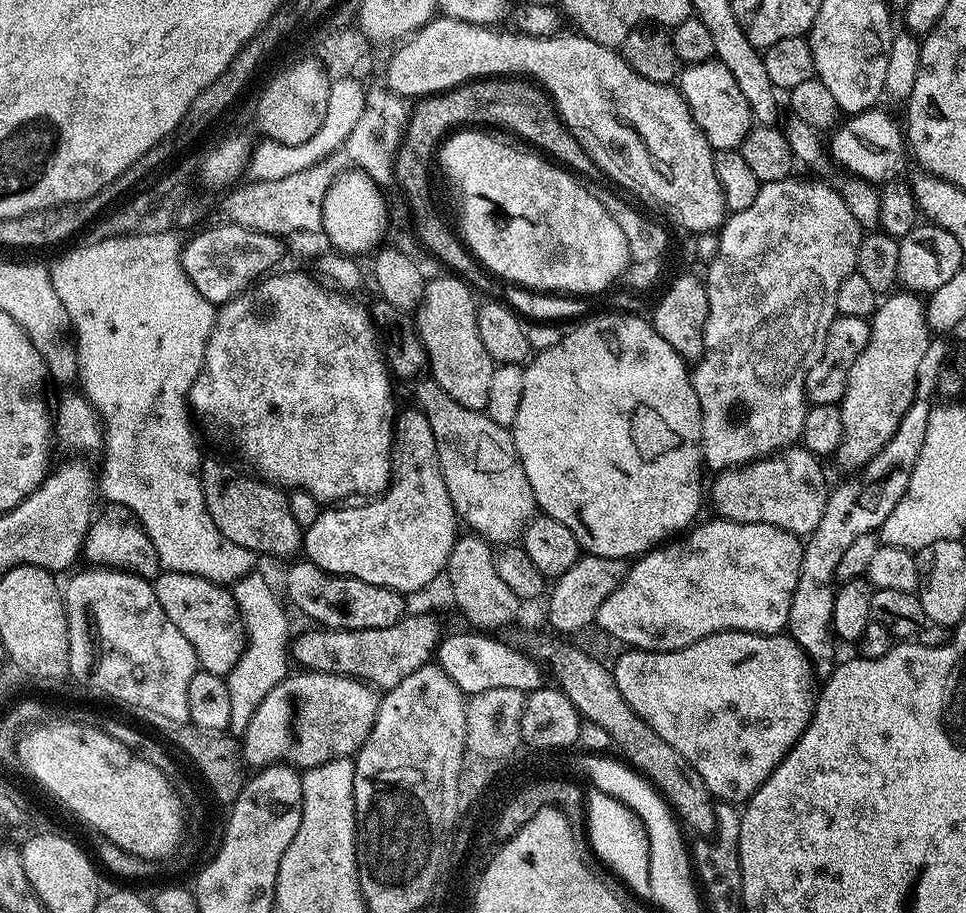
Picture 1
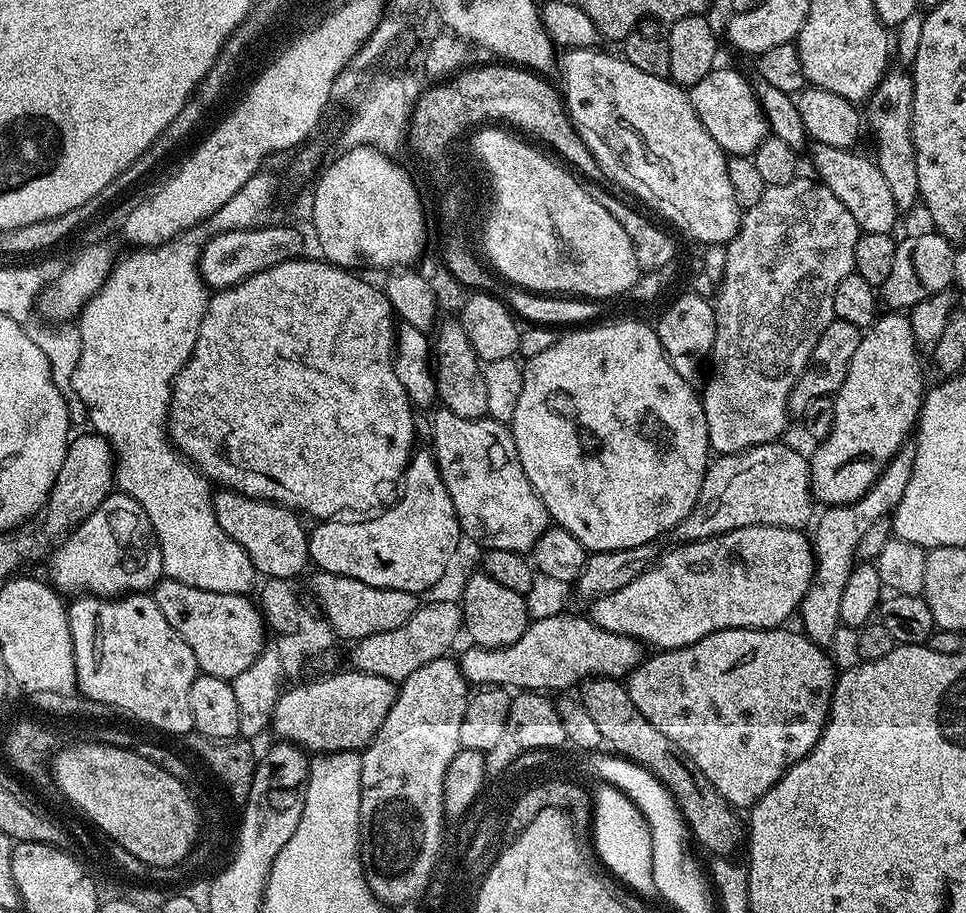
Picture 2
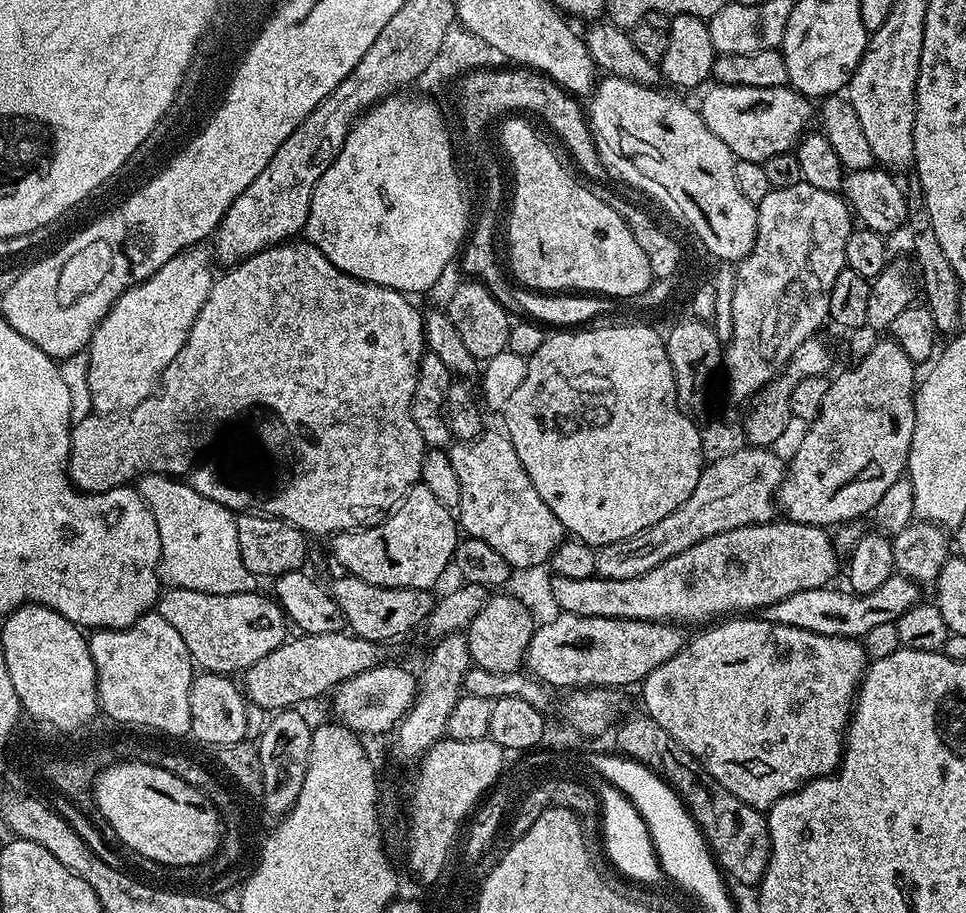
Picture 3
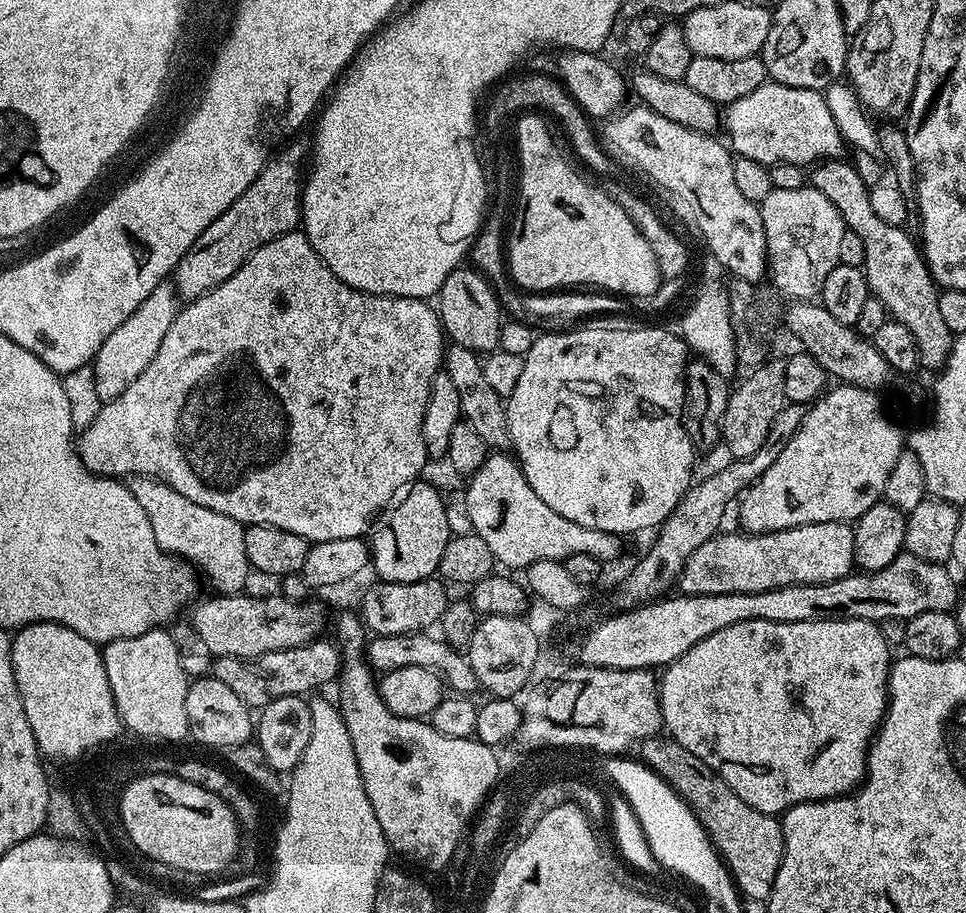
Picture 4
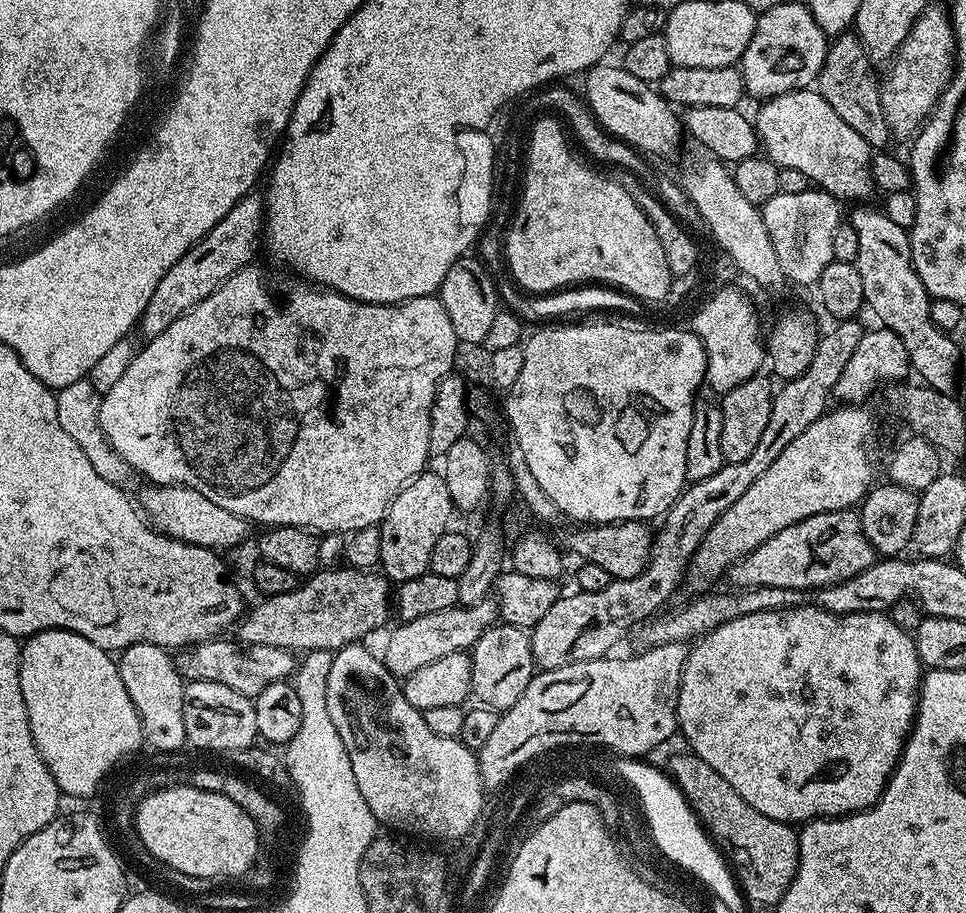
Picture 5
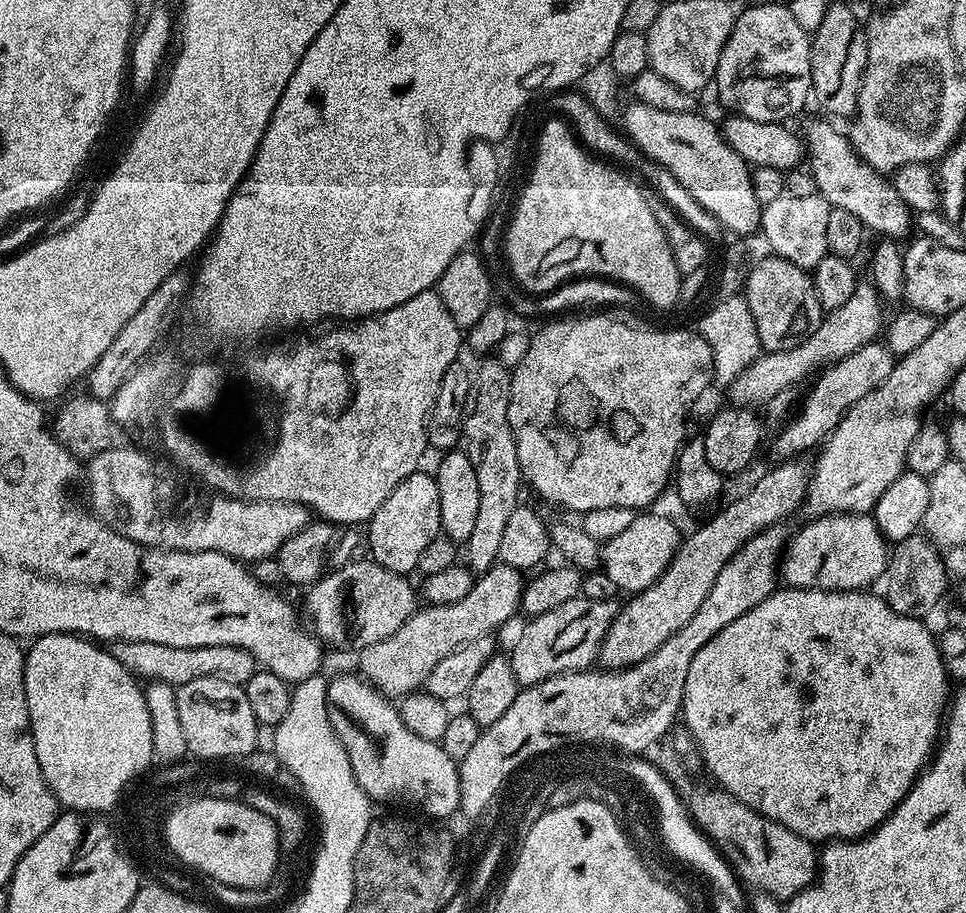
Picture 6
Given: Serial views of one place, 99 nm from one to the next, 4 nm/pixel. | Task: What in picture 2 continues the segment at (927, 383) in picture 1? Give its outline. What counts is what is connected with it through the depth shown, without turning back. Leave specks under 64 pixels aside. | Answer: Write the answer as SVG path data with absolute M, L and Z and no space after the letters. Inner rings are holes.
M905 446L900 453L888 463L884 473L876 479L862 494L850 504L834 504L823 509L824 513L815 521L816 533L811 533L812 553L816 555L816 569L810 578L810 586L802 598L798 609L799 627L804 635L809 636L815 644L828 646L836 636L836 628L841 627L840 607L842 606L842 589L846 587L846 578L850 578L857 563L856 551L858 538L874 526L874 522L887 517L898 506L902 494L912 477L915 447Z

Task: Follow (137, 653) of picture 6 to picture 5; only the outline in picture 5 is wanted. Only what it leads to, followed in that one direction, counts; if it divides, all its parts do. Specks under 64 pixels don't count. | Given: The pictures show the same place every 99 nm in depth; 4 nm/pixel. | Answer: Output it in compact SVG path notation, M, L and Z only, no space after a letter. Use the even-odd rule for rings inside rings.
M213 638L204 640L191 650L180 650L175 653L174 663L185 681L222 682L222 686L230 686L230 690L238 690L238 694L255 698L279 680L288 680L298 667L298 660L289 649L278 646L249 646L235 639Z

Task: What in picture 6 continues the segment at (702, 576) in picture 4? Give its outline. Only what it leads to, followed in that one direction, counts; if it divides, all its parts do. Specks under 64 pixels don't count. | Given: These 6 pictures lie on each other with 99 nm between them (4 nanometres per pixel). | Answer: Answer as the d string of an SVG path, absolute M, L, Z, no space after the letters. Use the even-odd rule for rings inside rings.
M838 512L831 516L817 516L807 521L796 533L791 533L780 561L779 575L790 588L821 588L823 592L855 592L867 589L885 575L890 555L889 541L878 530L871 515L863 512Z

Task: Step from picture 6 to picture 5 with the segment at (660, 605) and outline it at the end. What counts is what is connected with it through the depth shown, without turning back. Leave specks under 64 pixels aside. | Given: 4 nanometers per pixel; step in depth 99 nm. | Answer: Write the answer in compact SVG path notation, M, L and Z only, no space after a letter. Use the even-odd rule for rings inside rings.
M836 406L831 410L825 411L823 416L818 417L770 466L758 477L758 482L706 530L698 550L693 554L691 562L688 564L686 573L686 584L696 590L704 590L715 582L719 576L723 577L733 564L743 560L758 546L762 546L778 530L786 530L786 526L794 526L794 522L802 522L819 512L837 512L843 508L852 510L863 501L868 495L869 488L873 487L872 480L872 444L871 440L876 436L876 424L872 421L872 416L864 406Z

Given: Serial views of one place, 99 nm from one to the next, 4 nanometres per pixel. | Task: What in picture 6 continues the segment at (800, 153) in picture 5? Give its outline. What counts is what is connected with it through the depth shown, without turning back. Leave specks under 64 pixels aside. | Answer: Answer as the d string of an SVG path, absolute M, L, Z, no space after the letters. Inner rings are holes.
M823 119L812 120L802 128L806 164L814 182L817 183L819 195L824 197L829 206L841 208L849 214L862 218L865 229L869 233L877 232L877 237L897 242L907 241L914 232L914 213L898 194L893 181L887 175L875 172L864 163L852 147L849 137L845 133L843 136L832 125L835 123L831 119Z

